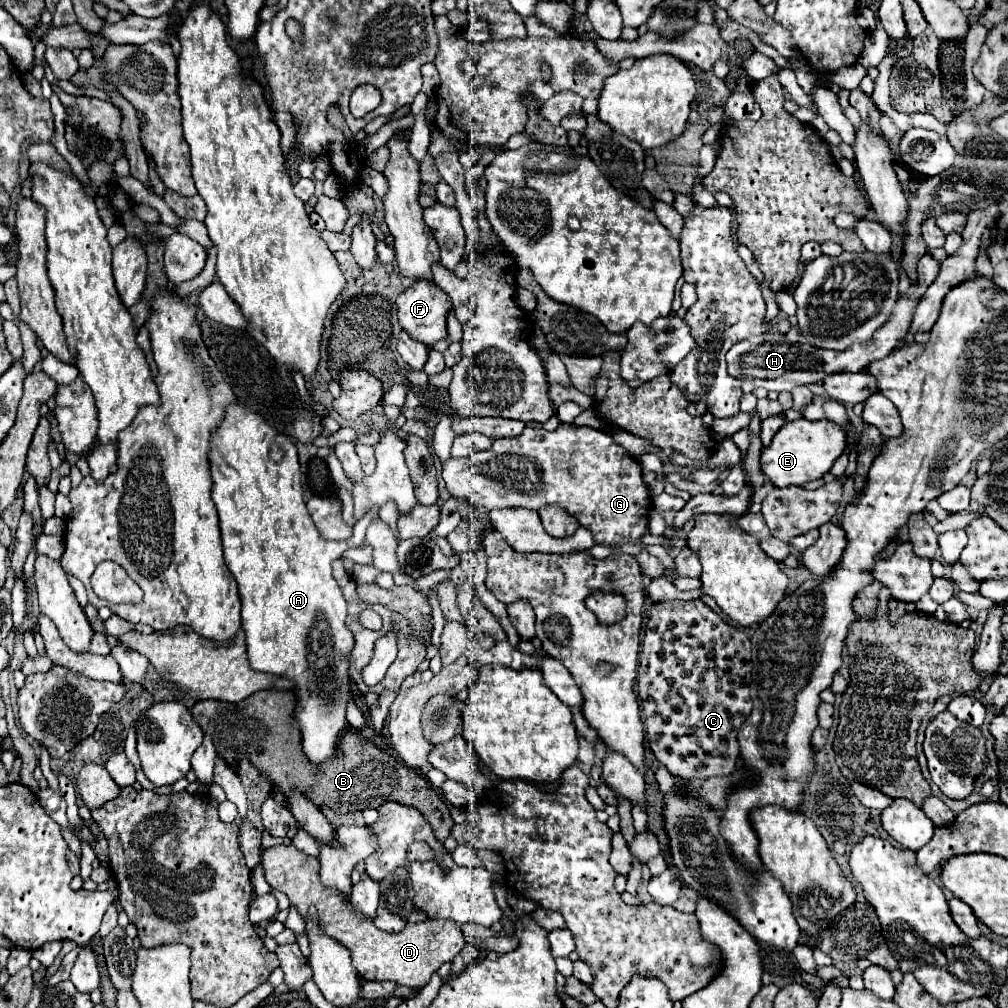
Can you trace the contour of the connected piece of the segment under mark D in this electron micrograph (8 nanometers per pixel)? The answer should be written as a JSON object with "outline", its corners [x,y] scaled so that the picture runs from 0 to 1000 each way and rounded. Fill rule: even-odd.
{"outline":[[[278,837],[262,843],[258,857],[264,863],[266,877],[282,885],[298,907],[302,907],[308,897],[315,901],[317,919],[323,919],[323,927],[339,935],[349,944],[351,960],[361,972],[387,972],[407,980],[421,980],[427,974],[429,964],[438,956],[448,954],[448,950],[462,937],[460,925],[448,913],[423,913],[415,917],[403,917],[401,923],[393,927],[375,923],[371,915],[365,915],[365,911],[357,911],[357,907],[349,903],[349,897],[341,895],[341,891],[337,891],[333,883],[325,883],[317,875],[315,851],[294,843],[290,837]]]}

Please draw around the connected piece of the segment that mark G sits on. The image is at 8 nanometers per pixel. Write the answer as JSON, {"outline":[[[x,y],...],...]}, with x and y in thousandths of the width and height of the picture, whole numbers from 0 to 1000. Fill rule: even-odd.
{"outline":[[[558,421],[552,429],[544,429],[540,425],[522,423],[518,431],[512,435],[490,437],[488,444],[482,448],[474,448],[466,454],[444,454],[438,458],[438,474],[442,478],[444,488],[454,494],[462,494],[466,500],[480,502],[484,508],[492,504],[526,504],[534,506],[540,500],[556,500],[562,504],[575,522],[583,524],[589,530],[593,540],[615,542],[615,540],[631,540],[637,542],[635,534],[643,528],[643,508],[645,508],[645,488],[637,478],[635,460],[621,450],[621,446],[609,437],[589,425],[569,425],[565,421]]]}

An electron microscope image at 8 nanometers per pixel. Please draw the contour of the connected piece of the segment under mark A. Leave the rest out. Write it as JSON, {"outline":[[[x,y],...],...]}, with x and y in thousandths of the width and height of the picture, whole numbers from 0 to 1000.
{"outline":[[[234,399],[224,403],[224,413],[220,417],[220,421],[216,423],[216,427],[210,429],[208,435],[208,472],[210,472],[210,496],[216,504],[216,512],[218,512],[218,526],[220,526],[220,544],[222,544],[222,556],[232,571],[232,575],[236,577],[236,587],[238,587],[238,597],[240,597],[240,623],[244,627],[244,641],[246,641],[246,655],[248,661],[252,665],[260,665],[260,667],[270,667],[274,671],[282,671],[288,673],[290,677],[294,677],[294,687],[296,687],[296,700],[294,700],[294,714],[298,718],[298,726],[300,726],[300,742],[302,748],[308,752],[310,758],[317,758],[323,752],[333,748],[333,740],[335,740],[335,732],[337,728],[343,724],[345,716],[343,716],[343,698],[349,694],[349,687],[347,687],[347,671],[345,671],[345,647],[351,641],[351,631],[349,627],[343,623],[341,615],[343,615],[343,595],[333,579],[333,575],[329,573],[329,556],[337,554],[339,548],[343,545],[353,544],[358,542],[362,535],[363,526],[368,518],[367,512],[363,511],[351,521],[350,532],[345,538],[333,538],[333,536],[321,536],[317,532],[317,528],[313,526],[306,506],[304,506],[304,498],[300,492],[300,482],[298,482],[298,460],[296,460],[296,448],[294,448],[294,440],[274,429],[270,423],[266,423],[266,419],[262,419],[262,415],[258,411],[254,411],[252,407],[248,407],[246,403]]]}

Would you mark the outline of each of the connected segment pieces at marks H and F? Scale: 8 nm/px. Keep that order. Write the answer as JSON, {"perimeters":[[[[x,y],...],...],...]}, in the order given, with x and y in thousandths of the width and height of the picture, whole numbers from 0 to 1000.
{"perimeters":[[[[921,252],[911,260],[909,282],[903,284],[899,288],[899,292],[893,292],[893,296],[889,300],[889,308],[885,308],[885,315],[881,315],[881,319],[877,323],[873,323],[873,327],[869,327],[863,341],[851,341],[849,339],[849,343],[843,343],[837,349],[813,347],[813,345],[806,345],[804,341],[794,341],[794,339],[786,341],[786,339],[782,339],[782,335],[778,331],[772,331],[772,329],[758,329],[754,333],[738,335],[724,345],[724,349],[720,351],[722,371],[726,371],[726,375],[732,375],[732,377],[744,377],[748,383],[758,385],[762,389],[776,389],[776,387],[786,387],[788,383],[794,383],[794,381],[812,379],[823,371],[853,369],[865,357],[879,355],[889,345],[891,337],[899,335],[907,308],[909,308],[911,300],[917,296],[919,286],[927,280],[931,268],[933,268],[933,262],[927,256],[923,256]]],[[[413,278],[403,286],[395,298],[395,317],[399,325],[423,343],[444,333],[442,313],[446,310],[446,296],[427,278]]]]}

